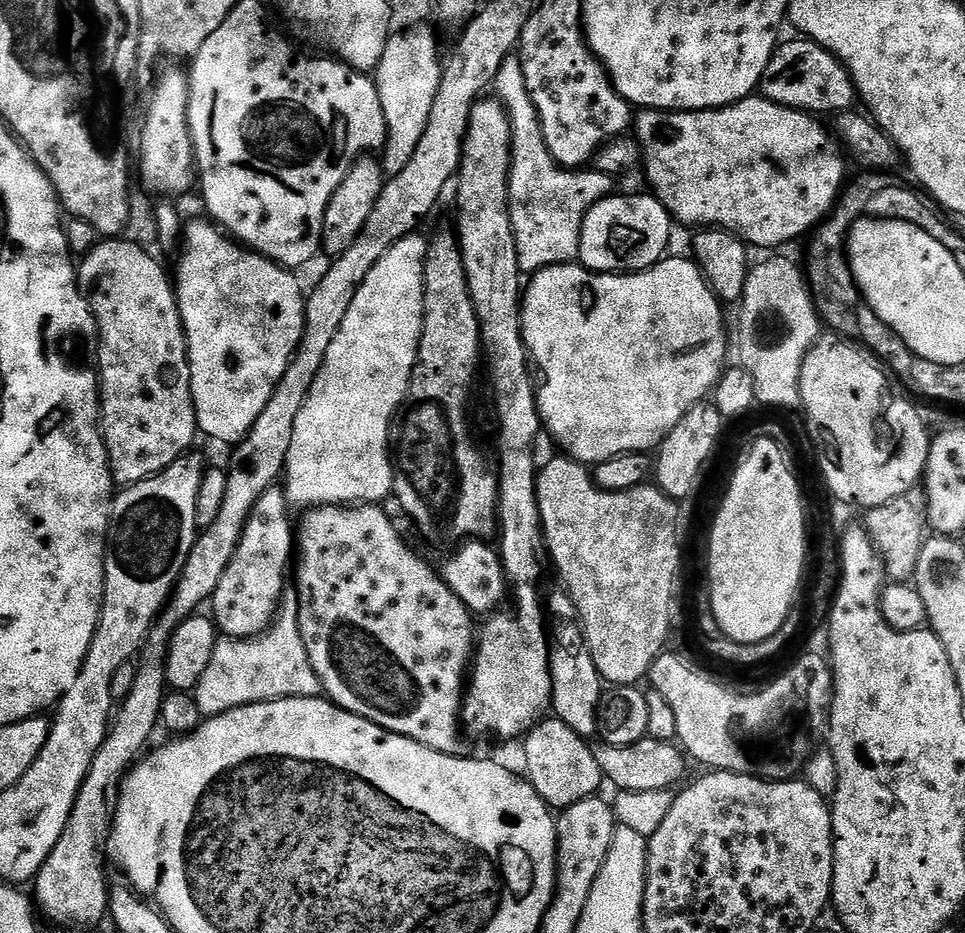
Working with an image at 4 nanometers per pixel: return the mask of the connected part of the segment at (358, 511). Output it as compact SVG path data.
M326 504L313 508L307 513L304 525L298 528L298 559L294 564L294 591L300 605L300 629L302 642L306 642L306 650L310 654L310 662L318 674L327 699L354 713L355 716L366 718L388 732L410 738L427 748L445 752L455 756L461 751L460 726L462 727L462 705L466 700L466 677L474 660L478 647L478 624L475 624L473 613L464 604L454 590L442 579L441 573L436 572L400 537L398 529L392 525L392 520L383 512L383 507L374 504L359 506L341 506Z

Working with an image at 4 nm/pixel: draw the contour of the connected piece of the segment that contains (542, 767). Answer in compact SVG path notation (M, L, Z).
M559 718L548 719L541 719L523 737L524 764L528 767L526 779L532 785L532 789L542 797L549 809L563 810L569 808L574 802L582 802L586 798L597 795L601 791L599 789L600 784L603 785L605 783L604 771L598 766L598 758L593 745L585 737L579 736L574 730L570 730L570 726L566 726L566 722L562 722Z

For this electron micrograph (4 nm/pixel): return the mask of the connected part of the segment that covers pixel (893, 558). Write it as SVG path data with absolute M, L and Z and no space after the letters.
M917 486L906 490L898 498L886 502L877 508L867 509L863 513L862 527L872 539L880 561L884 563L887 579L892 582L908 582L916 575L916 567L926 543L928 526L928 495L923 487Z

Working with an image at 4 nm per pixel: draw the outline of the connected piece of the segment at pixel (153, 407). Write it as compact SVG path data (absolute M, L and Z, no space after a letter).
M104 238L96 247L83 257L78 264L78 274L83 278L84 285L92 288L90 302L92 312L96 316L97 328L100 331L100 348L98 359L99 394L100 394L100 427L104 438L104 445L108 451L108 465L112 471L112 479L117 485L127 486L148 480L166 470L179 456L185 455L188 448L198 437L196 427L196 407L192 401L192 383L190 382L190 366L188 365L188 340L184 336L184 323L180 317L180 307L176 301L176 289L173 281L164 273L164 268L151 256L147 247L125 238Z

